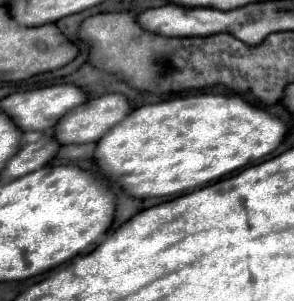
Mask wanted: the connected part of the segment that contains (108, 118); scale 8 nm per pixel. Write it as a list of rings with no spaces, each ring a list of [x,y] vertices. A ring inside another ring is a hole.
[[[104,95],[90,99],[72,111],[68,111],[52,129],[52,137],[60,145],[80,145],[98,141],[120,117],[130,113],[130,105],[124,95]]]

